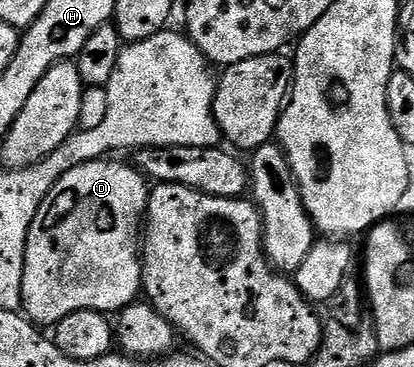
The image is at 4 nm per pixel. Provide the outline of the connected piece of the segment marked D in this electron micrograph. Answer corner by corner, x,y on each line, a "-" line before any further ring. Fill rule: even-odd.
97,159
91,163
80,165
76,169
72,169
68,173
64,173
64,177
60,177
60,181
50,191
50,196
47,197
40,205
40,209
36,213
36,217
30,226
28,233
28,241
26,242
26,253
24,255
24,281
22,282
22,301
28,308
28,315
33,322
39,325
57,324
58,320
63,315
71,315
77,311
101,311
103,313
121,312
123,309
130,306
139,298
140,292
143,290
142,285
142,264
140,258
140,232
144,227
144,220
148,215
150,205
151,184
148,182
145,175
138,170
137,166
126,163
110,163
114,161
103,161

